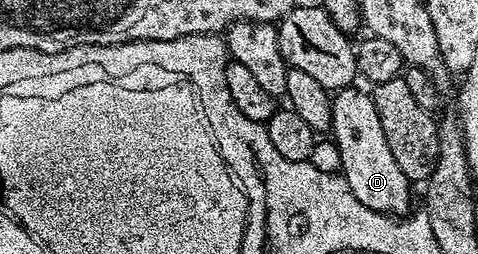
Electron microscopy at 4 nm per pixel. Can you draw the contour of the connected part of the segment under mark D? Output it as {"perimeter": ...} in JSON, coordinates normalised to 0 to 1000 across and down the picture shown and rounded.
{"perimeter":[[[749,343],[709,350],[697,370],[695,539],[711,594],[711,681],[736,768],[762,815],[810,846],[849,846],[858,823],[858,744],[862,720],[837,673],[812,563],[803,547],[803,500],[795,500],[795,453],[782,417],[782,386],[772,362],[755,366]]]}

